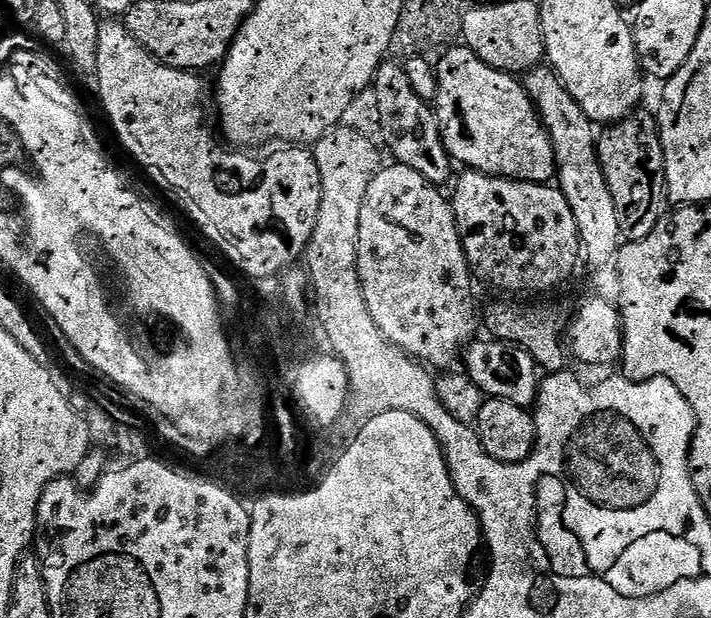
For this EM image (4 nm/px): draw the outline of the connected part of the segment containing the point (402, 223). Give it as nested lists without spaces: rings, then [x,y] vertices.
[[[395,162],[389,163],[389,165],[389,168],[387,166],[381,167],[377,171],[376,177],[370,182],[370,186],[366,186],[366,198],[362,198],[362,210],[358,214],[356,274],[360,279],[360,289],[364,292],[366,310],[370,312],[370,318],[373,319],[374,326],[377,327],[380,335],[388,341],[391,347],[399,350],[403,355],[419,362],[421,365],[427,366],[429,369],[444,368],[440,370],[448,370],[455,365],[452,364],[455,360],[457,363],[462,349],[473,339],[472,331],[476,328],[476,312],[472,309],[472,304],[468,299],[472,296],[474,277],[468,270],[468,263],[460,246],[460,235],[456,230],[456,222],[452,217],[449,201],[445,198],[445,195],[443,198],[440,194],[442,193],[441,189],[420,176],[418,172],[408,169],[404,165]]]

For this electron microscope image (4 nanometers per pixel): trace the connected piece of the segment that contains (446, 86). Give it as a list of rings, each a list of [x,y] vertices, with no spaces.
[[[466,46],[449,47],[440,61],[435,61],[436,98],[434,111],[441,140],[448,155],[457,165],[486,176],[502,176],[506,180],[528,180],[532,184],[548,184],[553,179],[555,156],[552,142],[523,83],[515,75],[499,72],[482,62]]]

